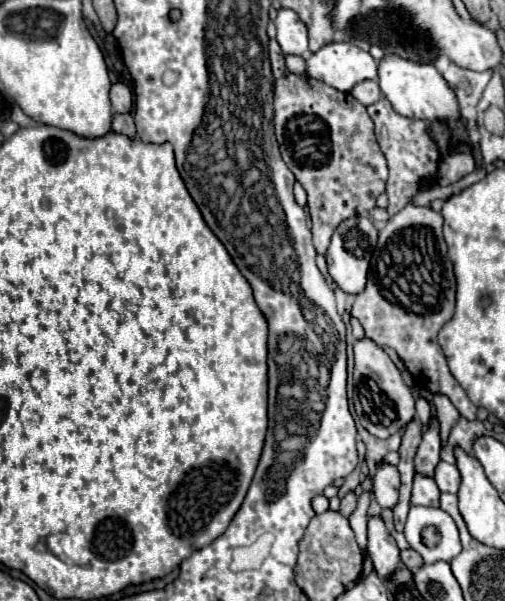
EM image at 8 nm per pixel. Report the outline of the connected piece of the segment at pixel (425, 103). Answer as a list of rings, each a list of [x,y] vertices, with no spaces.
[[[386,53],[378,61],[378,85],[384,97],[392,103],[394,111],[404,117],[424,119],[424,121],[432,121],[432,119],[450,121],[450,119],[460,117],[456,95],[452,93],[452,89],[448,89],[448,83],[436,71],[434,65],[426,65],[426,63],[422,65],[422,63],[406,61],[398,55]]]

